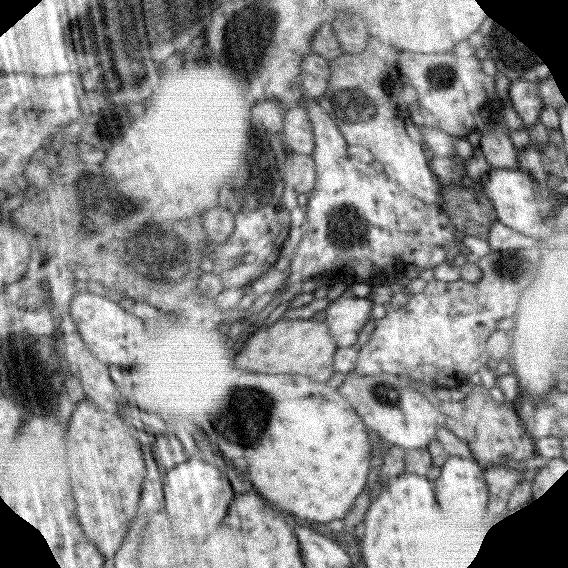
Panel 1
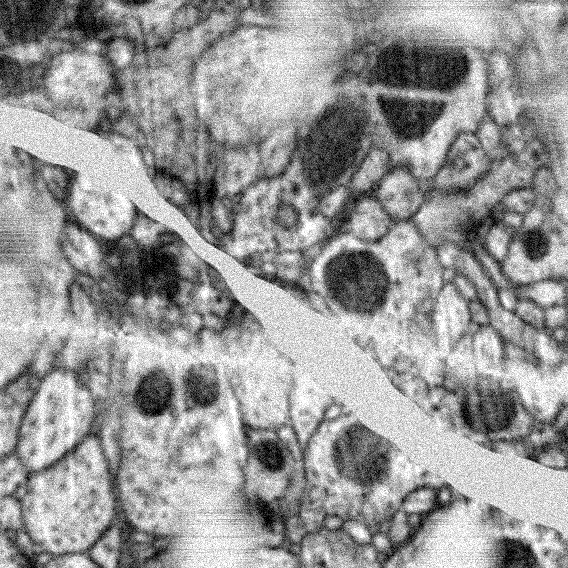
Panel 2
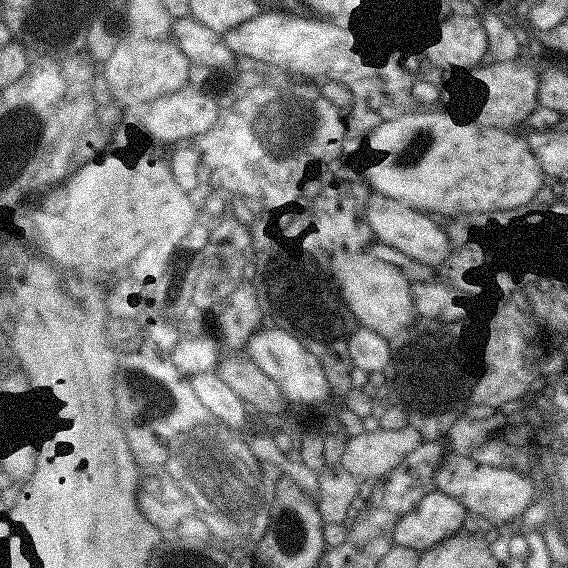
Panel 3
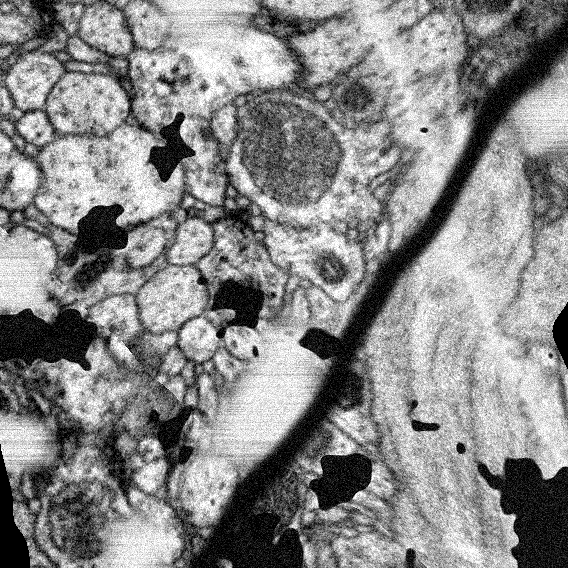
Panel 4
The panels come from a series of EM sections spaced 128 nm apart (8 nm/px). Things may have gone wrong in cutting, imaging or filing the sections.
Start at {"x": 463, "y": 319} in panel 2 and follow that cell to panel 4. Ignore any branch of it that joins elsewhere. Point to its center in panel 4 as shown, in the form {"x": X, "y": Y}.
{"x": 211, "y": 494}

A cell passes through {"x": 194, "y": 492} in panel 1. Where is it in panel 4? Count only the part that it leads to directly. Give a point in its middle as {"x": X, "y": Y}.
{"x": 104, "y": 26}

